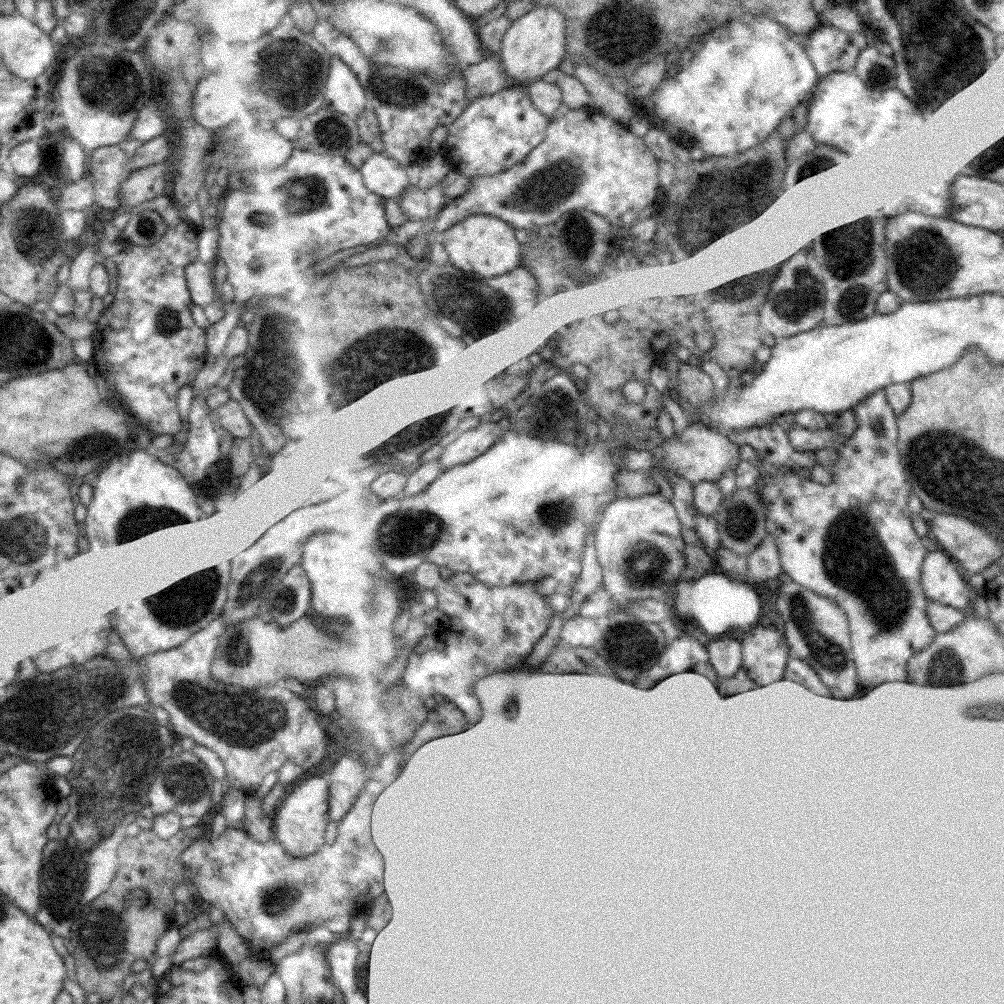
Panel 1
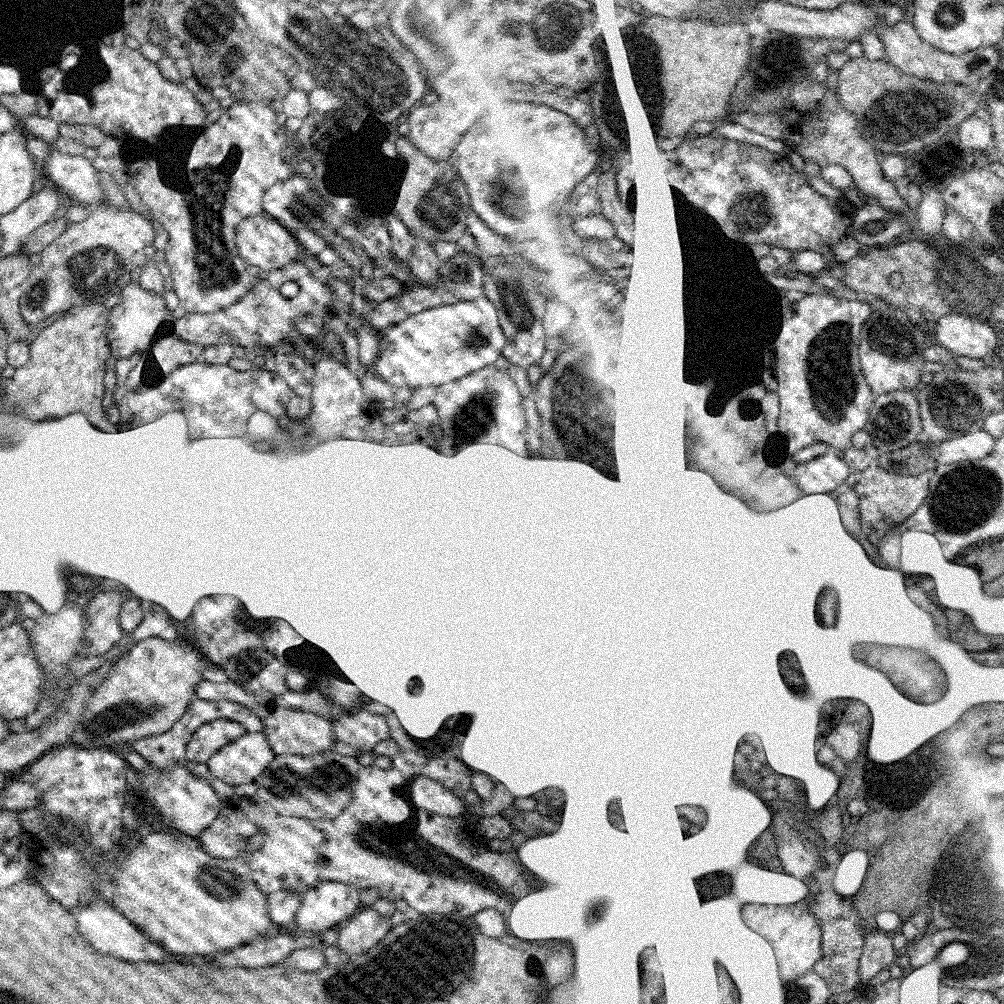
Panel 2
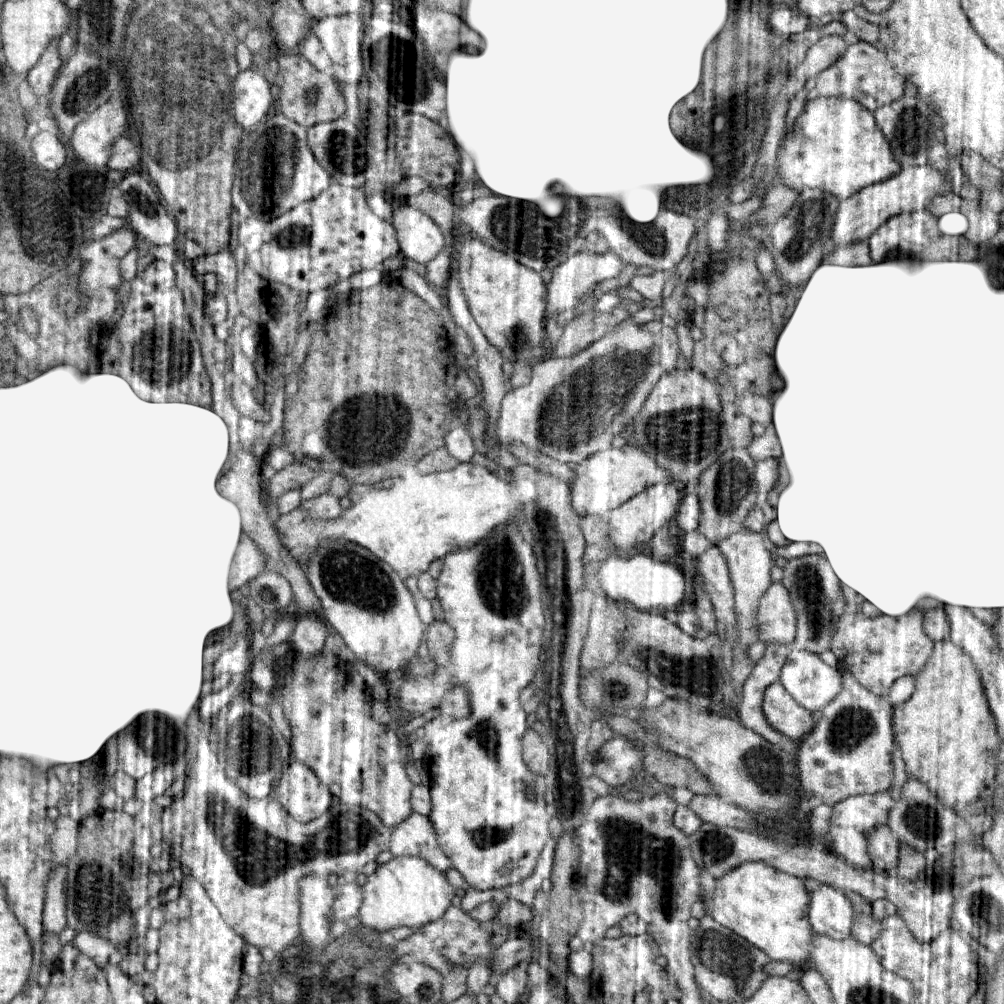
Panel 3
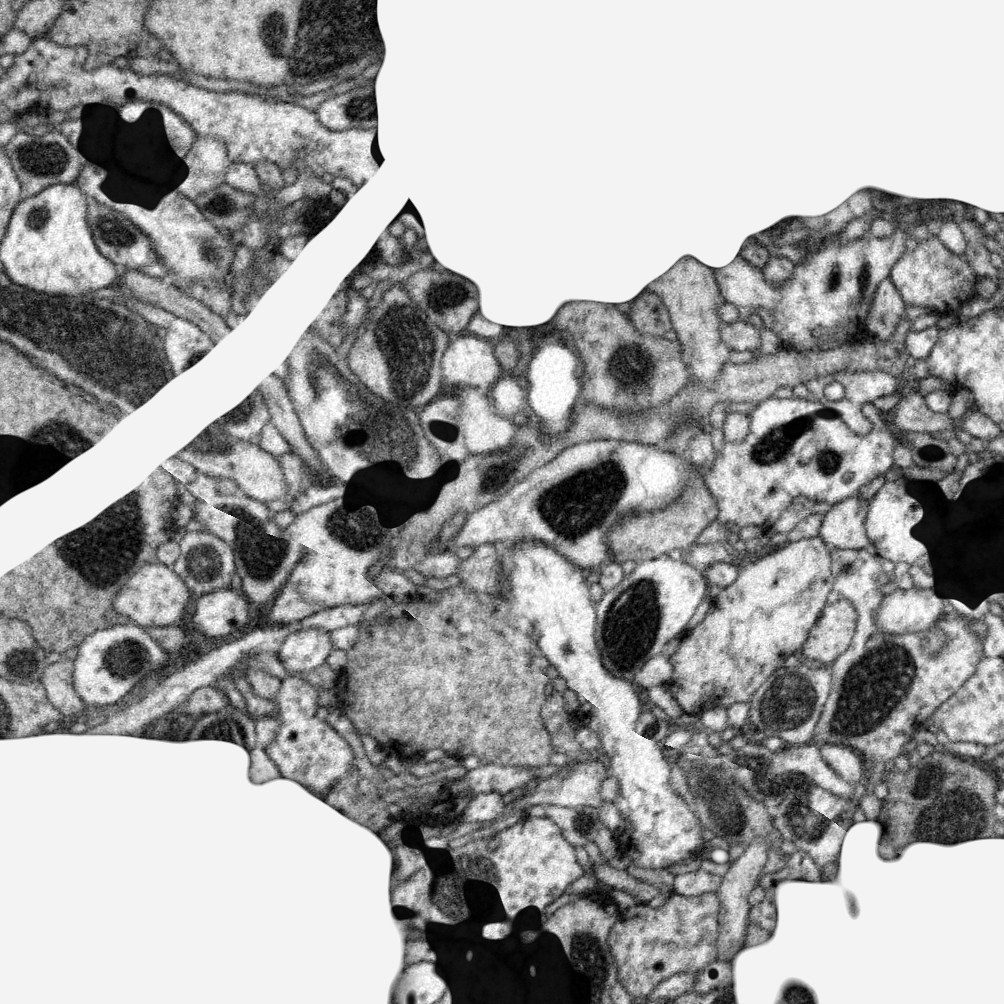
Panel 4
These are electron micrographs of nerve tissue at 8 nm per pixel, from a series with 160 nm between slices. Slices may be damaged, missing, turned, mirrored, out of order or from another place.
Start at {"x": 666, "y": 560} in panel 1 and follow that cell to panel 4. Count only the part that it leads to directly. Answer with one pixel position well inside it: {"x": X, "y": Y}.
{"x": 468, "y": 359}

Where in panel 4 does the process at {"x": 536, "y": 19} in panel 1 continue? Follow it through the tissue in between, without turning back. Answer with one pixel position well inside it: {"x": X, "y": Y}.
{"x": 155, "y": 595}

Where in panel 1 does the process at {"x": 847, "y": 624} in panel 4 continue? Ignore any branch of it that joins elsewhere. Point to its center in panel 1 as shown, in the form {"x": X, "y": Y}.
{"x": 301, "y": 824}

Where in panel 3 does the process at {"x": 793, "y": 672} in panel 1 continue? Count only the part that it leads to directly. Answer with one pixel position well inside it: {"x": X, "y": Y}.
{"x": 810, "y": 681}

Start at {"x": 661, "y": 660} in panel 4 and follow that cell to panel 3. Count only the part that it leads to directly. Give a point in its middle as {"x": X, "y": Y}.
{"x": 311, "y": 634}

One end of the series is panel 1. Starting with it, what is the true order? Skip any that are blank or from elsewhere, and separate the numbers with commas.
1, 2, 3, 4

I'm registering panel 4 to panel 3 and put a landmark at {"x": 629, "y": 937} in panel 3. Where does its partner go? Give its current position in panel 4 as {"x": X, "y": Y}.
{"x": 902, "y": 295}

